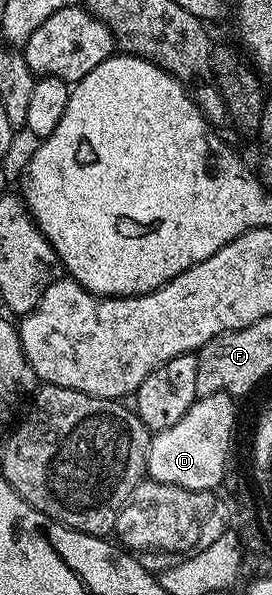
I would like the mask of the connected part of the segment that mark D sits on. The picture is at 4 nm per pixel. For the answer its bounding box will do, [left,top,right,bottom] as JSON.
[146,394,235,491]

